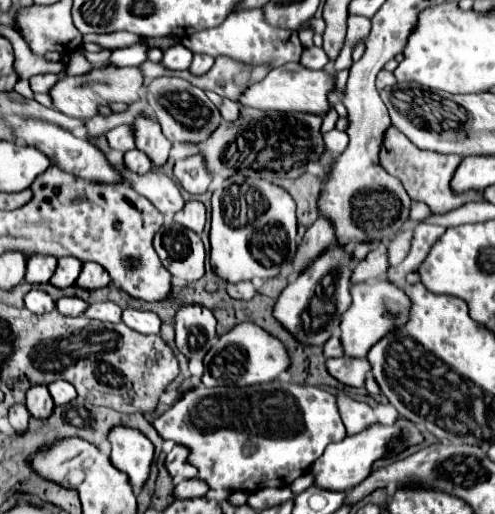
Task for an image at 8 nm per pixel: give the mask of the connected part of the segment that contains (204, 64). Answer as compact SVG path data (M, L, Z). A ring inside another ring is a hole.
M195 55L193 65L191 65L191 73L193 75L205 75L213 67L213 63L215 63L215 59L211 59L209 55Z

